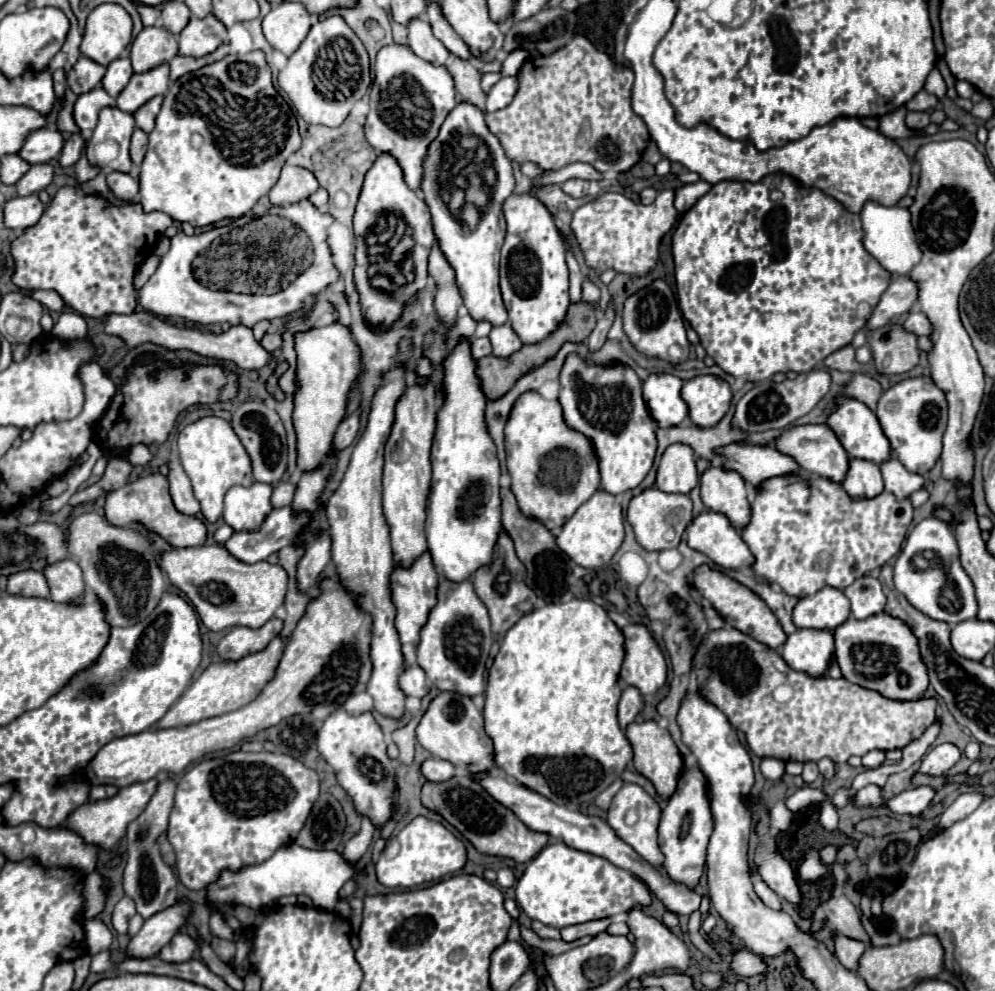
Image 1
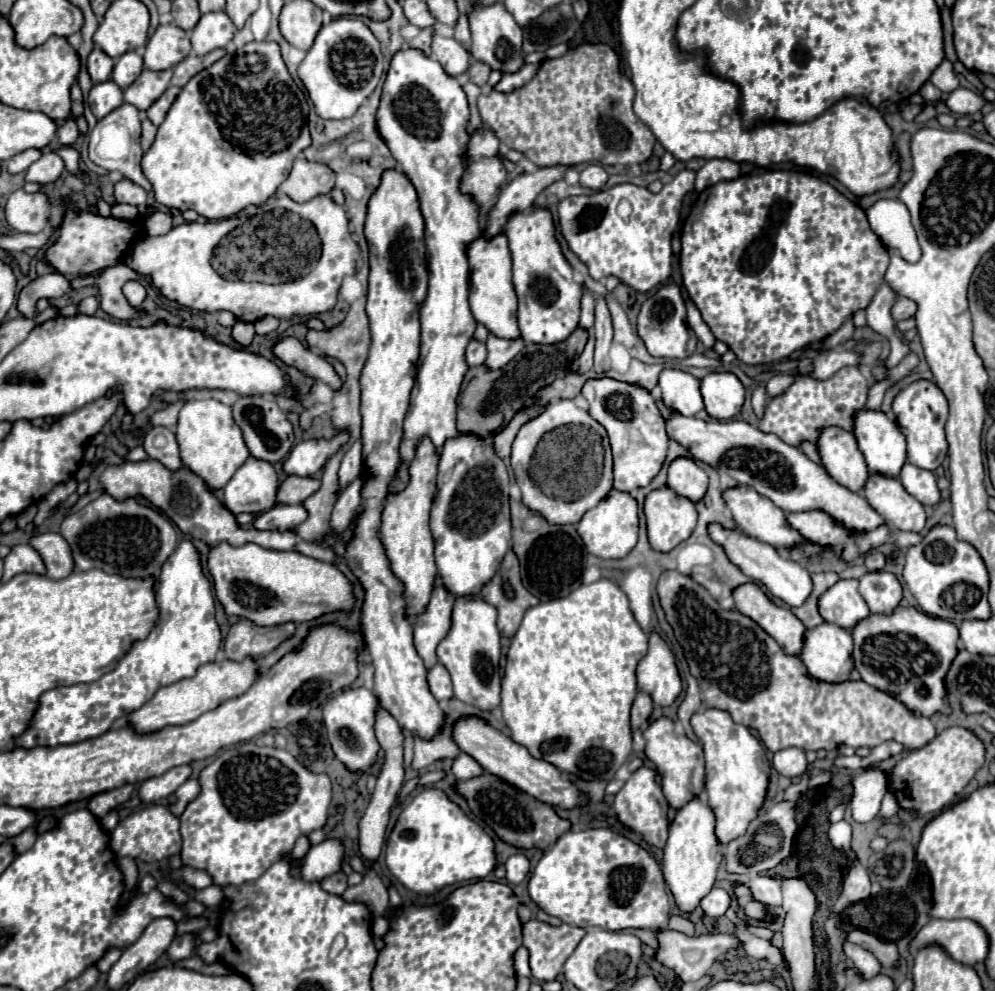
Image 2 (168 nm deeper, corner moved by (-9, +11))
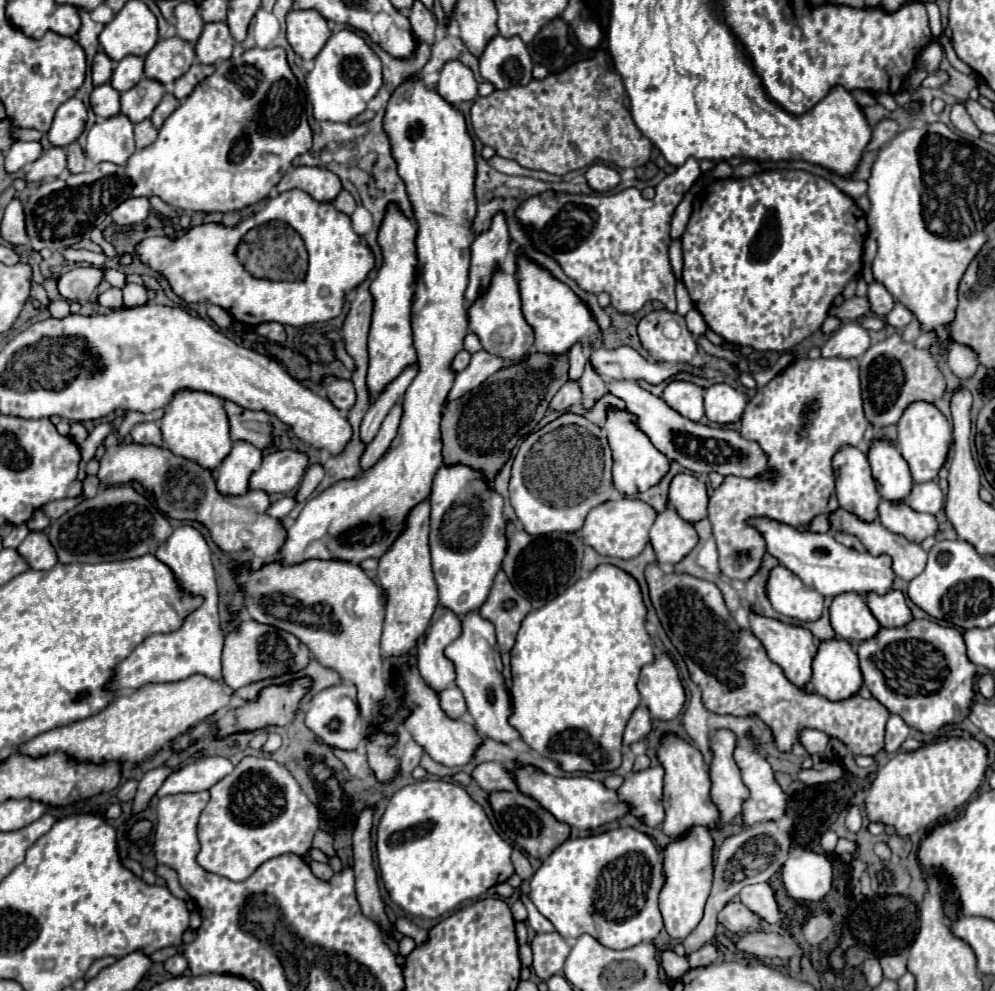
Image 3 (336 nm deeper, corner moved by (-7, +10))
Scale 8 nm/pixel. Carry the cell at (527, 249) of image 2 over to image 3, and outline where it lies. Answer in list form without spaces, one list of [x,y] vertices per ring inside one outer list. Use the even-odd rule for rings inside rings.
[[[518,257],[518,271],[516,271],[522,295],[522,311],[526,321],[532,325],[536,341],[534,349],[548,355],[564,355],[576,343],[582,347],[594,347],[600,335],[598,323],[592,317],[586,303],[582,303],[568,285],[554,279],[546,269],[538,267],[536,263],[528,261],[526,257]]]

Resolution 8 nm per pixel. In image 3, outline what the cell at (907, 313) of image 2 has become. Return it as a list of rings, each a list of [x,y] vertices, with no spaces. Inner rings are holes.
[[[872,281],[868,285],[868,291],[866,291],[866,297],[870,301],[870,309],[872,313],[876,313],[878,317],[884,317],[888,315],[888,311],[894,307],[894,297],[886,291],[886,287],[878,281]]]

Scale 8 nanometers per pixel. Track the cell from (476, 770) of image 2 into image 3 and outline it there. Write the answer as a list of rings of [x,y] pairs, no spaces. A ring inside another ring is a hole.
[[[482,763],[474,769],[472,777],[488,793],[516,791],[518,789],[518,785],[514,781],[514,775],[502,763]]]

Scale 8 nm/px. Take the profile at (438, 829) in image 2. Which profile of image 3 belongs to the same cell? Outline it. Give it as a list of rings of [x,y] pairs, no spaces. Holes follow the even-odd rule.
[[[422,779],[394,793],[378,823],[376,855],[380,877],[390,899],[402,907],[408,917],[422,919],[438,919],[454,913],[466,901],[478,901],[490,887],[508,881],[514,873],[514,865],[510,861],[512,845],[494,831],[482,805],[478,805],[464,787],[442,779]]]

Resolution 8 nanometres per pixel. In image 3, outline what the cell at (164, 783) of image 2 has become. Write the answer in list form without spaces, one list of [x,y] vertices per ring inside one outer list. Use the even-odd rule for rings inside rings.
[[[204,757],[184,769],[172,773],[158,791],[158,797],[178,795],[178,793],[200,793],[208,791],[212,785],[222,781],[222,777],[230,775],[234,765],[226,757]]]

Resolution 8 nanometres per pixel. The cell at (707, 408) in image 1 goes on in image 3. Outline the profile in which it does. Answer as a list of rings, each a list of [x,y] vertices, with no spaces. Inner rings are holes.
[[[720,383],[706,389],[704,405],[706,405],[706,417],[710,421],[718,425],[730,425],[740,421],[746,407],[746,397],[734,387]]]

